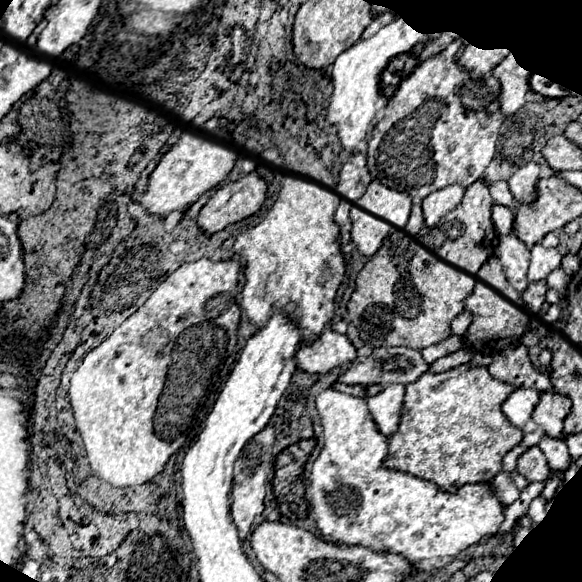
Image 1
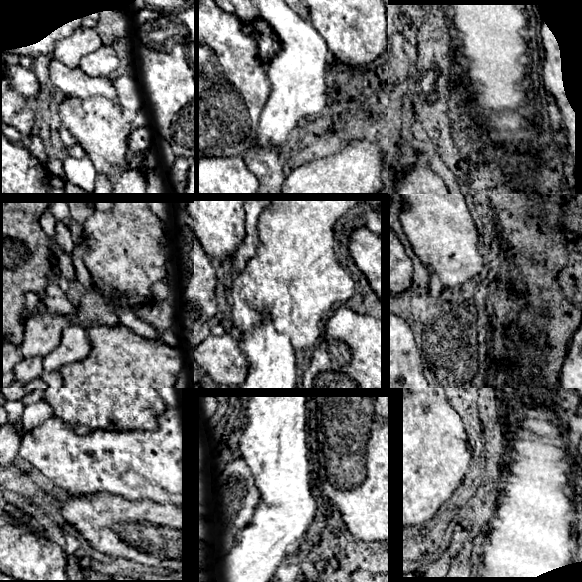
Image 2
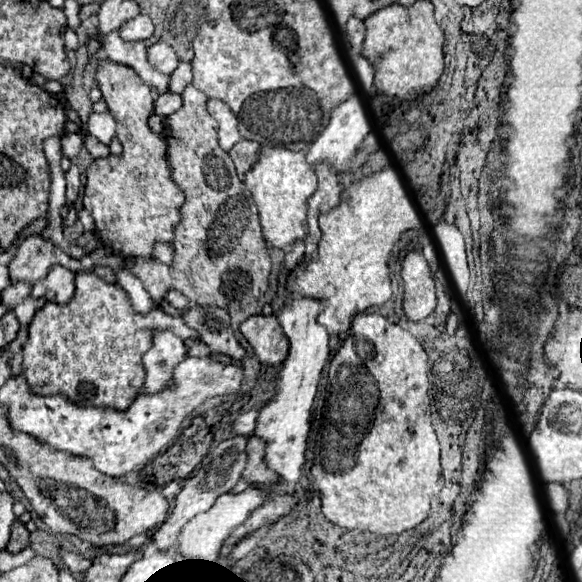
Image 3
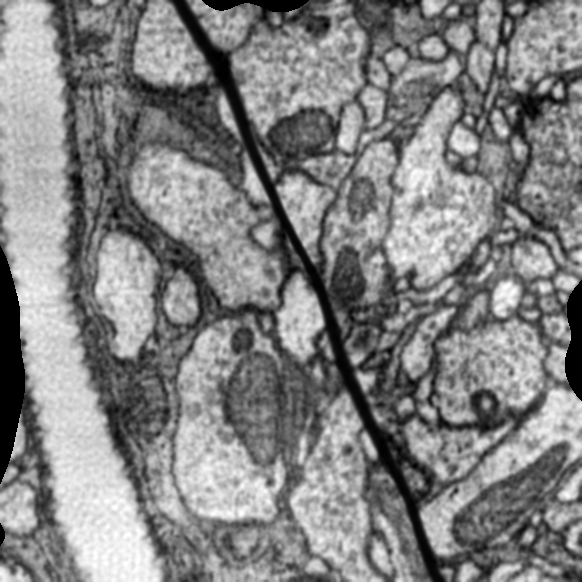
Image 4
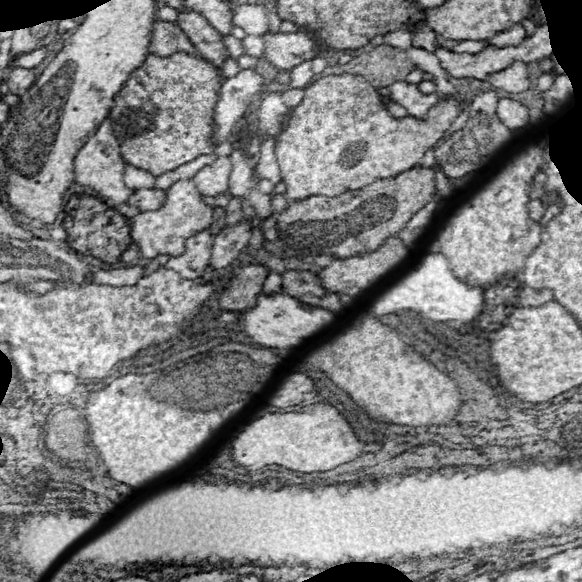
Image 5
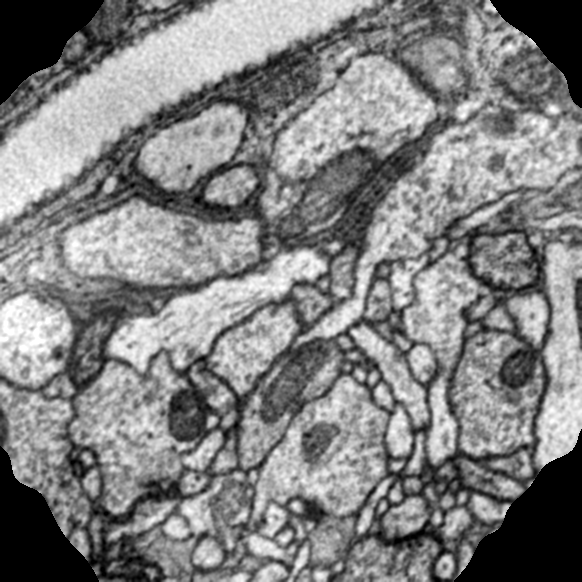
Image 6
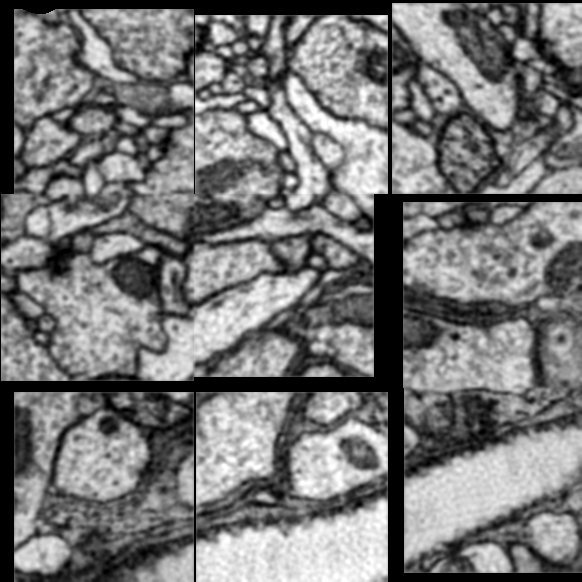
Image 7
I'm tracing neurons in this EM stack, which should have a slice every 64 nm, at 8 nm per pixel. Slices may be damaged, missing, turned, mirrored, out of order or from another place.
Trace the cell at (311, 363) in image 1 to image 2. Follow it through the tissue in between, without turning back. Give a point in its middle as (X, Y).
(220, 357)

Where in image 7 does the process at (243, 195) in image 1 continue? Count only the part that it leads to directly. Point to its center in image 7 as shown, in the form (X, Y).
(330, 400)

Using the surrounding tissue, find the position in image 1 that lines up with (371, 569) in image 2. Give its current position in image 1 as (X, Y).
(117, 512)

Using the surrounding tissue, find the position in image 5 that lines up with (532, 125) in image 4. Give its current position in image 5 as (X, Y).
(407, 21)

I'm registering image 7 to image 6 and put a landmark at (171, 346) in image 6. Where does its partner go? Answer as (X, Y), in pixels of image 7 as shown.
(170, 338)

